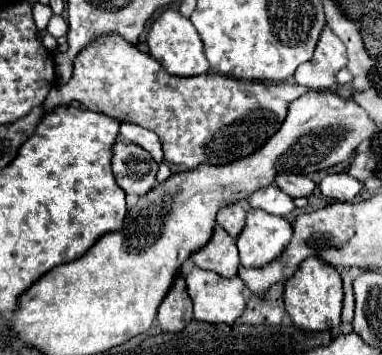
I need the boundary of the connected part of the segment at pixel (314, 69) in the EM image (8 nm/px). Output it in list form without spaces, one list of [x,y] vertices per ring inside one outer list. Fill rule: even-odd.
[[[324,27],[312,61],[302,63],[296,69],[294,81],[302,79],[302,85],[312,89],[330,89],[336,85],[336,73],[344,69],[346,63],[348,57],[344,43],[340,43],[340,39],[336,39],[336,35]]]

